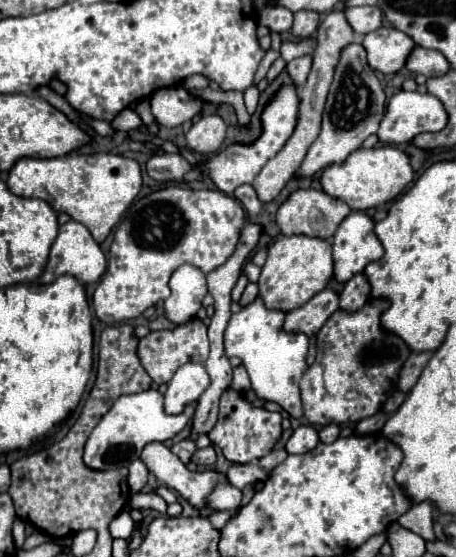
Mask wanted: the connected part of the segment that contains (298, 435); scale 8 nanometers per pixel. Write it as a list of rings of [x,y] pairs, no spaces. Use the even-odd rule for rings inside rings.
[[[301,425],[293,431],[285,449],[287,453],[305,453],[305,451],[311,451],[317,443],[319,443],[317,429],[313,425]]]

